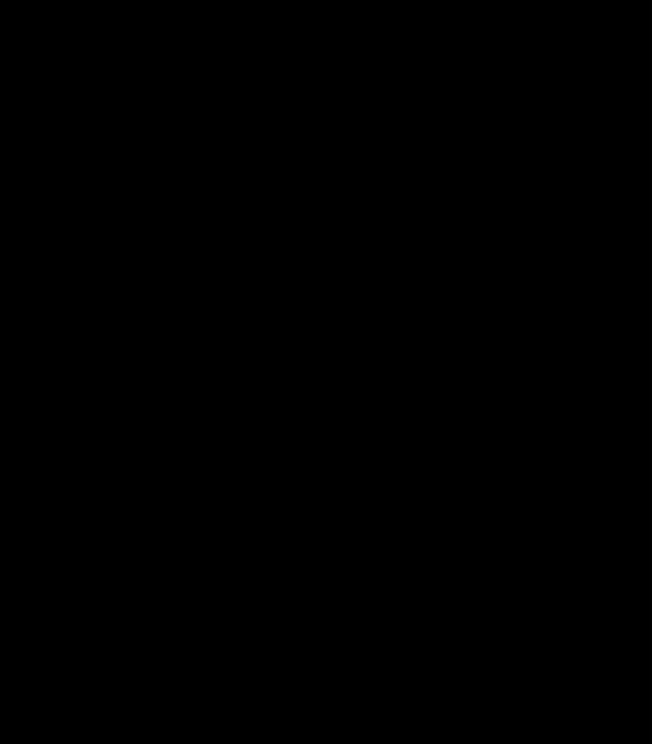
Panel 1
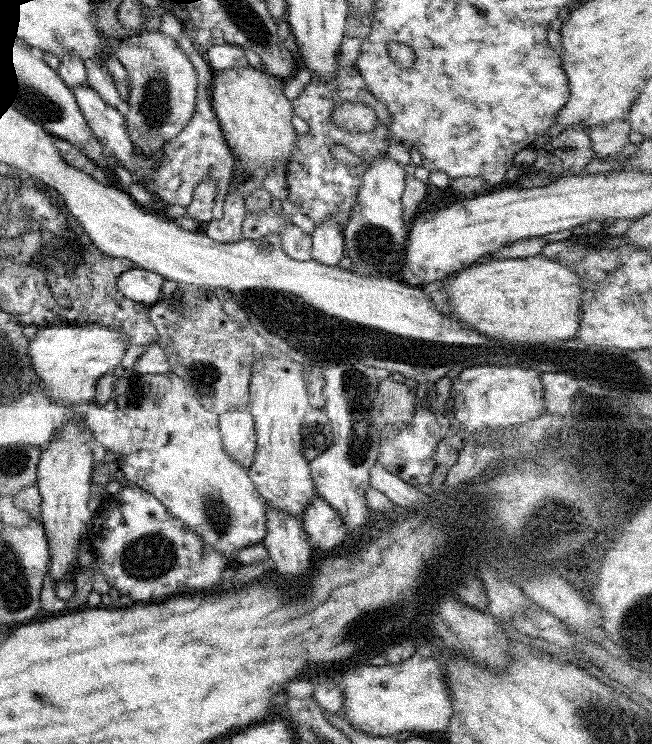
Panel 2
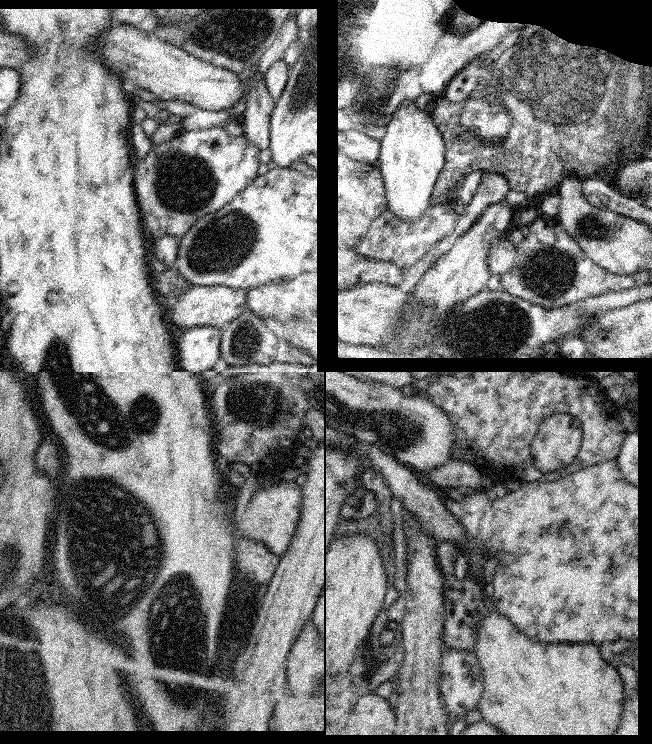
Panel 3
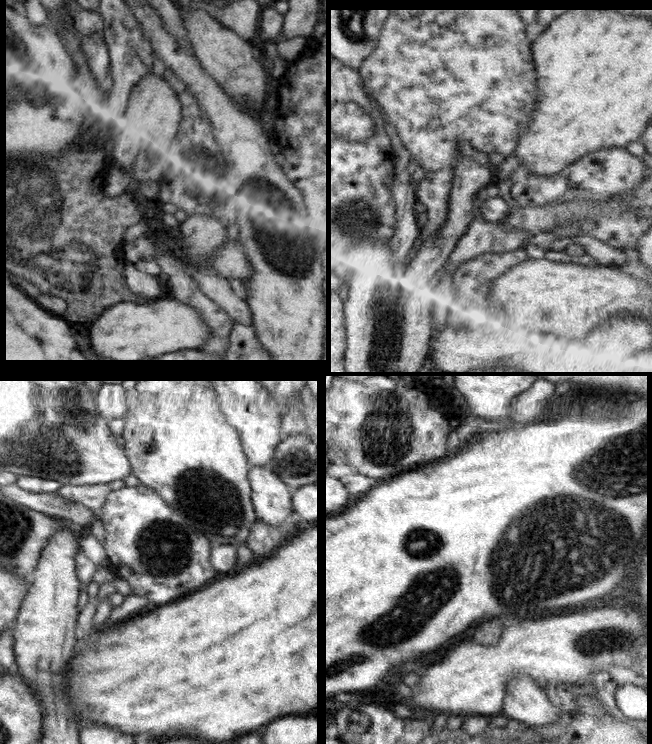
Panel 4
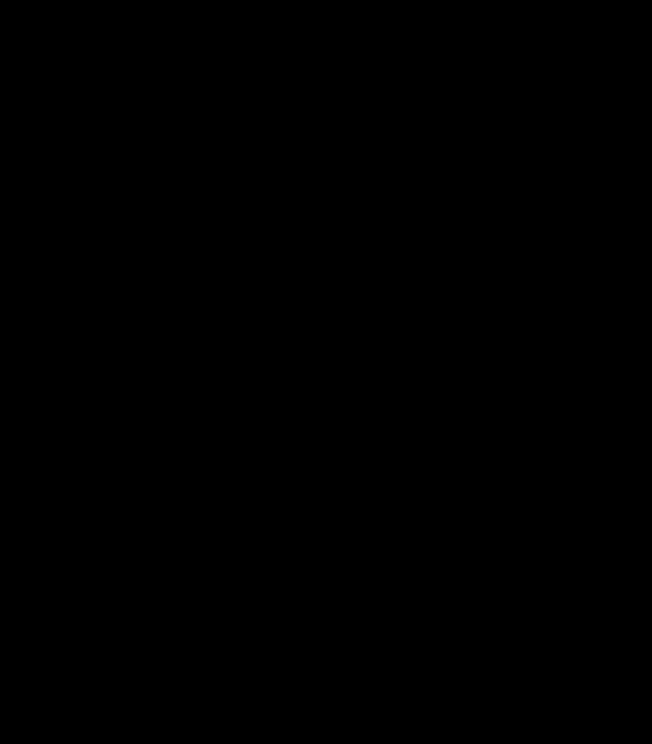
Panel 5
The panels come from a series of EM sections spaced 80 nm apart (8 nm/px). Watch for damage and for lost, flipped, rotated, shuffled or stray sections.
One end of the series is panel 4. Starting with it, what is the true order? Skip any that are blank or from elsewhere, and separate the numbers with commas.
4, 3, 2

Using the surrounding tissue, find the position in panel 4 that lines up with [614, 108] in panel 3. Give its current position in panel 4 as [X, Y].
[37, 145]

